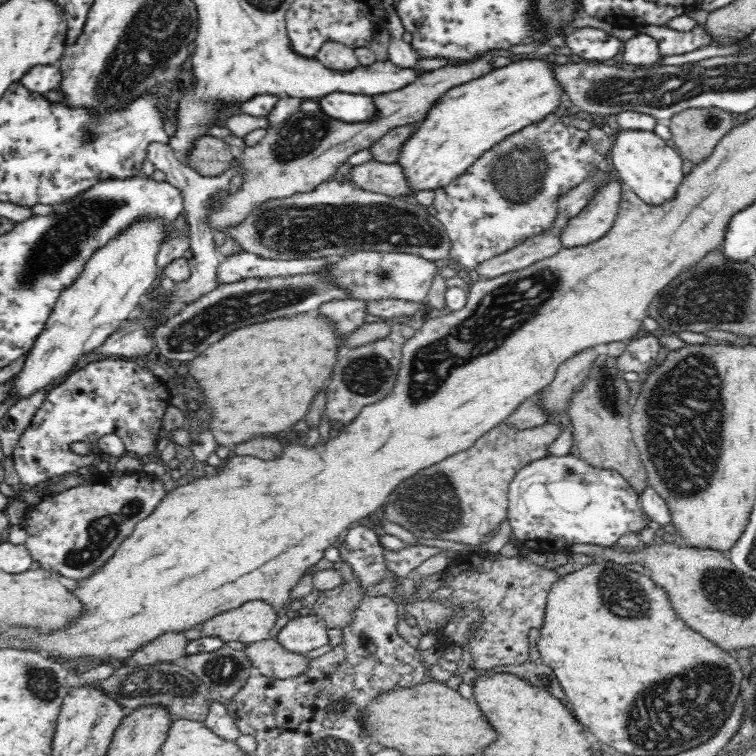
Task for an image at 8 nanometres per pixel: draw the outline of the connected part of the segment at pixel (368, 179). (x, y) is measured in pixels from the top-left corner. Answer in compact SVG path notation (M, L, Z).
M371 160L350 168L350 179L354 186L373 193L409 199L414 194L398 163Z

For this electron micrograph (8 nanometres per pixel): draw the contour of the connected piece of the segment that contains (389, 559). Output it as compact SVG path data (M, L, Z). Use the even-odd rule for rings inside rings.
M409 545L398 552L386 548L382 550L386 567L399 578L408 576L408 573L414 572L424 560L439 553L445 554L439 547L425 545Z

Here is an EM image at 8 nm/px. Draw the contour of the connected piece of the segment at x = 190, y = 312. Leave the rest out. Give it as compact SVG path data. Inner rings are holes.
M327 272L303 274L296 282L292 276L274 276L274 278L247 278L241 282L222 284L188 303L179 313L170 317L166 322L156 327L153 332L154 344L162 356L170 360L181 361L186 364L198 354L202 354L208 344L222 340L228 332L280 318L280 316L294 316L302 312L316 312L322 302L352 298L350 291L340 289Z

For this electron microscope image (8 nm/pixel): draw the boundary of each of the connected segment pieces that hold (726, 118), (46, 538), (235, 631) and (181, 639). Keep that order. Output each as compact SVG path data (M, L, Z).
M712 106L680 110L667 123L672 132L670 144L693 166L704 162L733 128L730 112Z
M141 470L131 474L115 473L105 483L80 484L45 496L42 502L30 507L22 522L27 532L24 544L42 569L79 581L95 573L112 558L134 527L152 514L164 499L168 484L166 478Z
M252 600L234 610L216 614L199 626L204 636L216 636L224 643L240 640L247 644L270 639L276 618L276 609L271 604L264 600Z
M167 632L140 646L132 652L131 663L138 665L152 665L156 662L172 663L186 655L188 638L184 633Z

